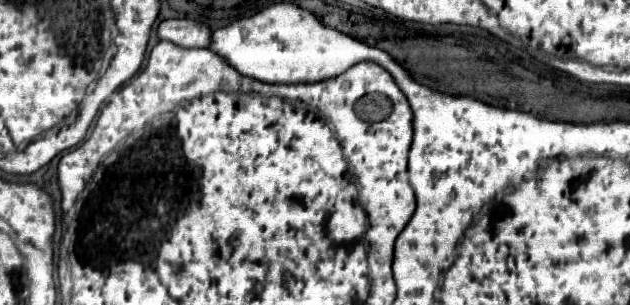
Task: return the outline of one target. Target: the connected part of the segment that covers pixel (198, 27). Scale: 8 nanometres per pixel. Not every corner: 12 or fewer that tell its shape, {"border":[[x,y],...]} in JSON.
{"border":[[163,20],[159,38],[207,48],[211,28],[199,20]]}

